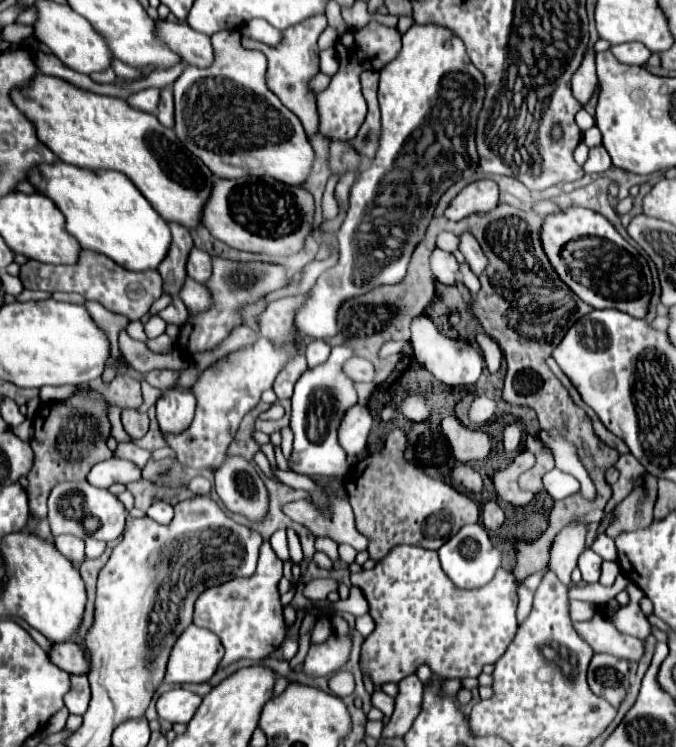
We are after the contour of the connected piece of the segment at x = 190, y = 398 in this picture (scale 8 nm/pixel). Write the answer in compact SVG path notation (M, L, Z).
M171 384L157 400L157 422L161 432L183 432L191 424L193 412L195 396L191 390L181 390L179 384Z

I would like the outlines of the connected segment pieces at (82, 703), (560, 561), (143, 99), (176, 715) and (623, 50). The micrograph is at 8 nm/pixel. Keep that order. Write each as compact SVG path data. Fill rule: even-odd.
M71 676L71 690L65 694L65 706L71 714L85 714L89 704L87 676Z
M571 524L563 528L551 546L551 570L559 576L559 580L569 586L571 572L577 566L577 558L585 544L585 524Z
M147 88L147 90L141 90L141 92L133 94L133 96L129 96L127 102L133 108L139 108L143 112L155 114L157 112L157 104L159 104L159 96L161 96L159 88Z
M175 688L175 690L169 690L169 692L163 692L157 700L157 714L159 718L163 720L169 720L171 724L175 722L183 722L187 724L195 710L199 708L201 704L201 696L189 692L189 690L183 690L183 688Z
M629 42L619 44L619 46L611 46L611 54L613 54L621 64L643 66L652 53L640 42Z

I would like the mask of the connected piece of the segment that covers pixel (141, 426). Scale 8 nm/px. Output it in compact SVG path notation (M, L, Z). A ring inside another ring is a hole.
M123 408L121 412L121 420L123 420L123 428L127 430L127 434L135 440L145 436L147 428L149 428L149 416L141 414L135 408Z

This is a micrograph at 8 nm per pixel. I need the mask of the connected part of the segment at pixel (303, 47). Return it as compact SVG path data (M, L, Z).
M313 16L299 26L291 26L289 30L283 32L283 42L275 48L243 38L241 44L251 50L261 50L267 56L269 68L267 68L267 86L271 92L301 120L305 132L309 138L317 136L319 132L319 112L315 106L315 92L311 90L311 78L319 74L319 54L317 54L317 38L319 34L327 28L327 18L325 16Z

